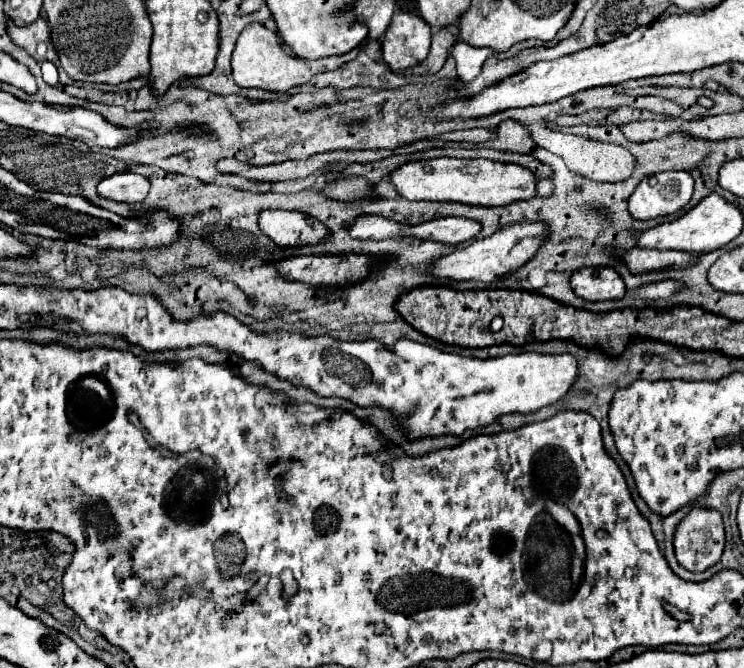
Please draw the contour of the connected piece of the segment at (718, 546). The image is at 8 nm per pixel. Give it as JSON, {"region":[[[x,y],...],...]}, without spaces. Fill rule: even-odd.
{"region":[[[693,507],[675,527],[675,557],[681,567],[687,571],[705,571],[707,567],[719,563],[725,547],[725,535],[723,535],[723,519],[721,513],[707,507]]]}

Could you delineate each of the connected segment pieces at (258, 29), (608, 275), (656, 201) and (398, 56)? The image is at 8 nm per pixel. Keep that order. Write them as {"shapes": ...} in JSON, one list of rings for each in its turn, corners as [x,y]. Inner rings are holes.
{"shapes":[[[[253,23],[253,25],[245,27],[245,31],[237,39],[237,45],[233,51],[233,77],[235,77],[235,83],[239,87],[257,87],[257,89],[265,89],[265,91],[285,93],[297,85],[307,83],[317,73],[339,69],[347,61],[353,61],[357,57],[357,53],[359,53],[359,49],[353,49],[351,53],[345,53],[339,57],[323,57],[317,61],[305,61],[305,59],[289,57],[281,49],[279,39],[273,31],[269,31],[267,27],[259,25],[259,23]]],[[[583,267],[571,277],[573,291],[587,301],[623,299],[627,289],[621,275],[613,267]]],[[[657,173],[649,179],[643,179],[629,197],[629,213],[639,221],[671,215],[689,203],[691,193],[693,177],[689,173]]],[[[413,13],[393,15],[389,31],[383,37],[383,59],[393,73],[419,65],[429,55],[431,27]]]]}

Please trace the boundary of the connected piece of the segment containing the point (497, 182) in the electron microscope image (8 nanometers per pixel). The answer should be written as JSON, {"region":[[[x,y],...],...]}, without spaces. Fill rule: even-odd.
{"region":[[[427,159],[401,165],[391,173],[391,183],[399,195],[409,201],[455,201],[465,205],[499,207],[513,201],[527,201],[537,195],[537,177],[521,165],[491,159]],[[467,167],[479,167],[479,173],[467,173]]]}

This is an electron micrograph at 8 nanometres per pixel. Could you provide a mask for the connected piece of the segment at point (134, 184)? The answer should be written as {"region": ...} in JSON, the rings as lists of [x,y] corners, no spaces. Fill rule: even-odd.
{"region":[[[113,173],[97,185],[97,195],[117,203],[141,203],[149,193],[149,181],[137,173]]]}

